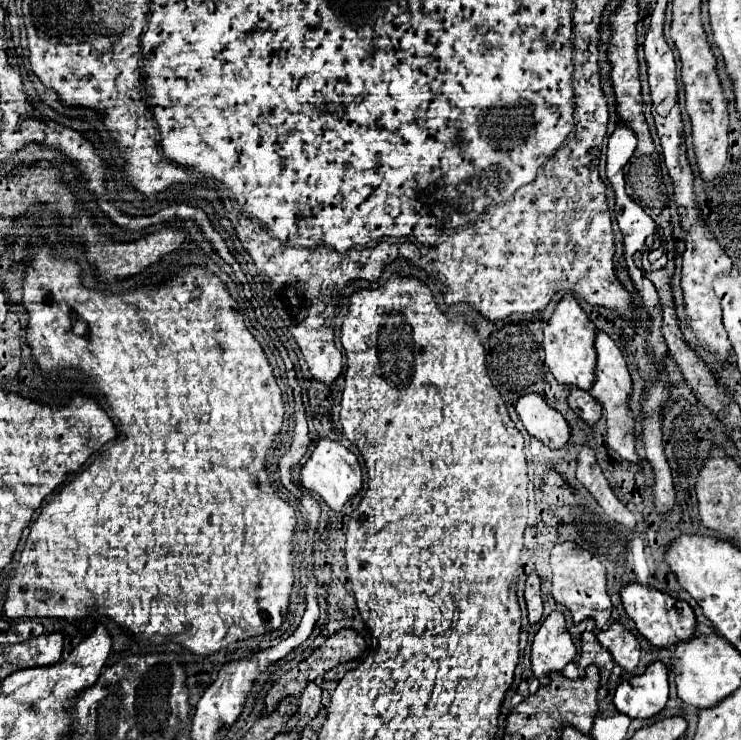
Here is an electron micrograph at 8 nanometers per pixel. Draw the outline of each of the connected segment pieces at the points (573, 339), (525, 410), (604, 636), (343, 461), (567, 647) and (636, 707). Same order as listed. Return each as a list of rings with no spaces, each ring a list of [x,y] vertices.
[[[565,295],[555,305],[555,311],[543,329],[543,349],[545,349],[545,363],[559,383],[579,389],[591,389],[595,381],[595,361],[597,361],[593,345],[595,333],[597,333],[595,323],[585,315],[575,297]]]
[[[523,395],[515,407],[527,433],[543,441],[549,449],[561,449],[569,441],[569,423],[559,411],[551,409],[541,395]]]
[[[621,623],[609,625],[609,629],[597,635],[599,643],[613,655],[613,661],[625,671],[633,671],[639,663],[639,641]]]
[[[327,437],[317,441],[311,457],[301,467],[303,487],[307,487],[313,493],[319,493],[333,511],[341,511],[341,507],[361,489],[361,481],[363,481],[363,475],[361,475],[361,467],[355,453],[351,453],[339,441],[333,441]]]
[[[551,613],[541,623],[531,649],[531,669],[541,685],[549,683],[549,673],[563,671],[577,655],[571,633],[565,627],[563,613]]]
[[[651,663],[645,673],[623,681],[615,691],[615,707],[631,719],[651,719],[669,699],[669,675],[663,663]]]

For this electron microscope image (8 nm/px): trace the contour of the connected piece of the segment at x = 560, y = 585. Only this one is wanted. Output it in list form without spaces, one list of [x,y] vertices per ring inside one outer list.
[[[565,541],[557,543],[551,549],[551,567],[553,567],[553,589],[551,595],[557,603],[565,605],[573,621],[579,623],[583,619],[593,619],[599,629],[603,629],[611,617],[611,599],[607,595],[607,585],[605,585],[605,567],[599,563],[595,555],[579,547],[575,541]]]

